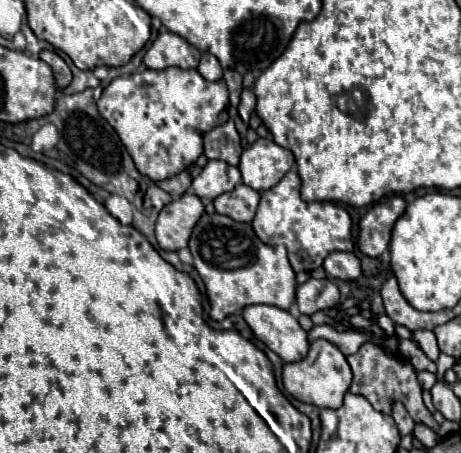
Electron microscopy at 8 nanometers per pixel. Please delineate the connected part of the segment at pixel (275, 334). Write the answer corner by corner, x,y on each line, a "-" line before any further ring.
254,304
246,306
242,316
254,336
276,352
286,364
302,360
308,354
306,332
290,312
268,304

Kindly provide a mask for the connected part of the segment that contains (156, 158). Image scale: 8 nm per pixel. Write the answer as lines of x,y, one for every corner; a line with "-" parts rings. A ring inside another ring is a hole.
194,68
146,70
130,78
114,78
98,100
100,116
116,130
138,172
154,182
180,174
202,156
202,138
218,126
218,114
226,108
226,82
208,82

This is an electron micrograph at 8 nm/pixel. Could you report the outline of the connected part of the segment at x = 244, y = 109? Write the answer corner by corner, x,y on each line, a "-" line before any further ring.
244,88
238,105
238,114
242,121
248,125
251,113
256,106
256,97
252,90

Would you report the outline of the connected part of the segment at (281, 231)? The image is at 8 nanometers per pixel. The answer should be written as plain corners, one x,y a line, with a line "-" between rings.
290,170
276,186
262,192
256,218
252,220
252,228
264,244
286,246
294,272
302,270
312,272
322,266
324,258
330,252
334,250
350,252
354,248
350,232
352,220
348,212
340,204
332,202
304,202
300,198
300,178
294,170

